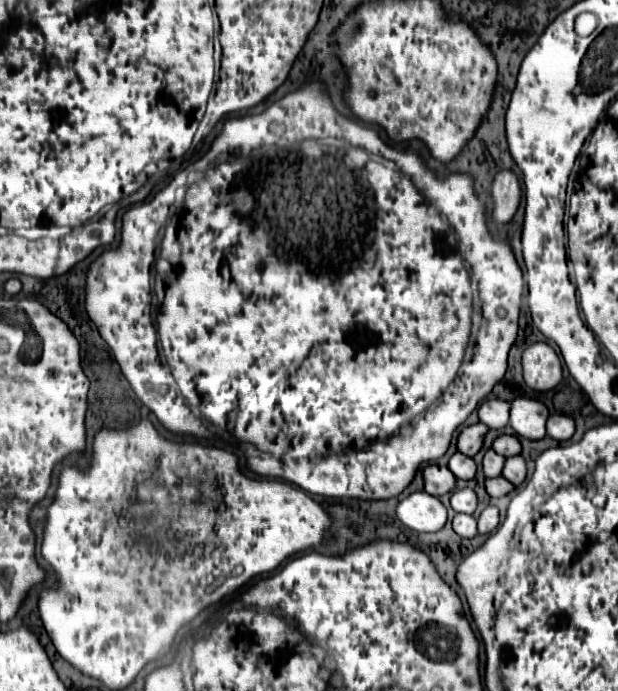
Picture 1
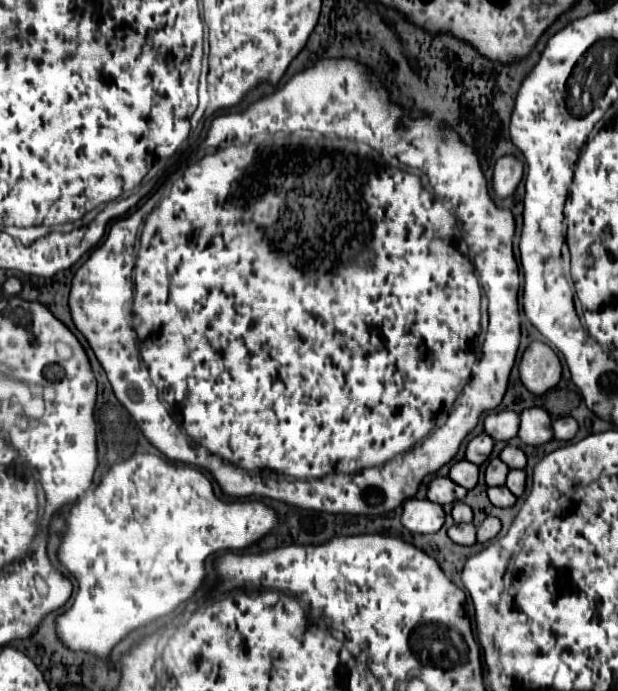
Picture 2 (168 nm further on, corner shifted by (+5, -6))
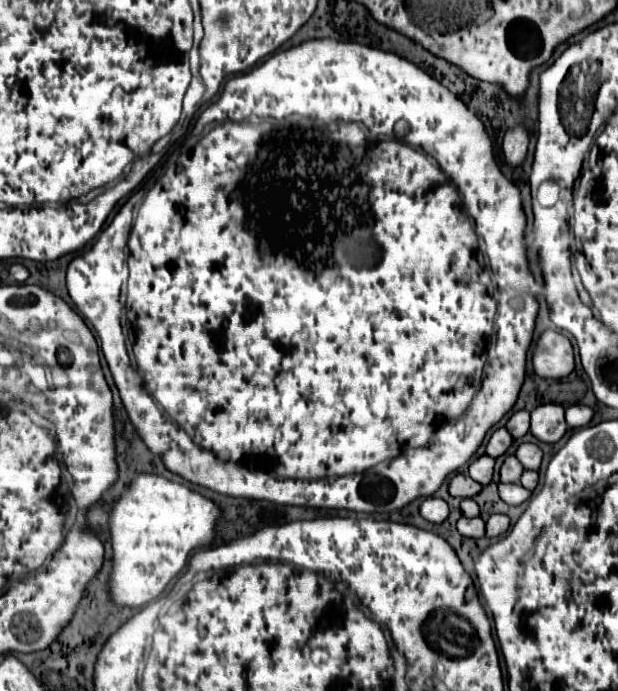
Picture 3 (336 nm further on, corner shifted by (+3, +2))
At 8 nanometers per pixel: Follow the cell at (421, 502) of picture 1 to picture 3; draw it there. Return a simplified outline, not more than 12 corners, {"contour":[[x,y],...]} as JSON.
{"contour":[[427,497],[419,513],[431,523],[443,523],[449,507],[439,497]]}

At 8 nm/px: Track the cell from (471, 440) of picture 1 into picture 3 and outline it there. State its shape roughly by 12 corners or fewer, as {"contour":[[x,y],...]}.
{"contour":[[505,427],[493,431],[485,453],[497,459],[509,449],[513,437]]}

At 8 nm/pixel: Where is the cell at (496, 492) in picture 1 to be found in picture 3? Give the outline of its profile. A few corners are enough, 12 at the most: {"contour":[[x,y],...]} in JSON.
{"contour":[[499,483],[499,497],[507,505],[521,505],[531,491],[519,483]]}

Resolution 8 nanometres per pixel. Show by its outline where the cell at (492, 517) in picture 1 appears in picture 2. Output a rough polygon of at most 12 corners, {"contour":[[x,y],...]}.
{"contour":[[487,517],[477,529],[477,541],[487,543],[501,531],[497,517]]}

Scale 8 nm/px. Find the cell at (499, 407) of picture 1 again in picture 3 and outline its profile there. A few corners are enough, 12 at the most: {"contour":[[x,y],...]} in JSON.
{"contour":[[515,411],[507,421],[513,439],[529,431],[529,411]]}

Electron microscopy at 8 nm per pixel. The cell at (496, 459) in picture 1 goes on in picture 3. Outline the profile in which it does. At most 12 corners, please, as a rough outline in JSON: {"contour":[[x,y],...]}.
{"contour":[[507,455],[499,479],[503,483],[519,481],[523,467],[515,455]]}

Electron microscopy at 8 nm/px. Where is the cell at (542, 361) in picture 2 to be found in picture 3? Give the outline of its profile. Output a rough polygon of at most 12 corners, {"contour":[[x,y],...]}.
{"contour":[[545,331],[533,349],[533,371],[559,379],[573,371],[573,347]]}

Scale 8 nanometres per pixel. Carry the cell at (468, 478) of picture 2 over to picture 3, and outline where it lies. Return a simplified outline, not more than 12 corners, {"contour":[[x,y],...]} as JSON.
{"contour":[[493,457],[471,461],[467,473],[481,485],[493,477]]}

